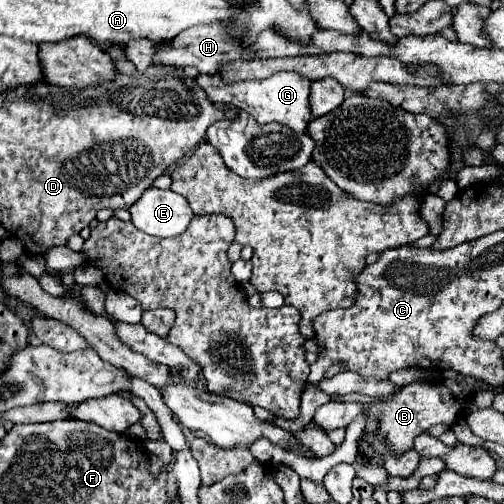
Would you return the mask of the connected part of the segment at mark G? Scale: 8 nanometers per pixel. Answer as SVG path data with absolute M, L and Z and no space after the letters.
M280 71L266 79L250 79L250 81L238 81L238 83L224 83L220 75L200 75L198 83L200 87L204 87L210 99L214 99L216 103L232 103L238 109L256 117L258 123L278 121L292 127L298 133L304 133L312 119L310 103L308 103L310 79L304 79L302 75L296 75L292 71Z

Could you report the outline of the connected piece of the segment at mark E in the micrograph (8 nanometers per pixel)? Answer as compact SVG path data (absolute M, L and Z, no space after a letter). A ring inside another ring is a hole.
M154 187L146 189L128 211L136 229L158 239L182 235L194 217L186 197Z

